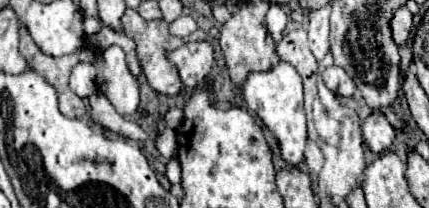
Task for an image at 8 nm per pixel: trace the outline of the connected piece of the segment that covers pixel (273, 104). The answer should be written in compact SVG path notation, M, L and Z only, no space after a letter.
M277 62L267 72L249 74L243 84L243 96L249 110L253 110L275 136L281 150L281 158L291 166L301 164L307 144L307 126L303 112L303 84L297 70L287 62Z

